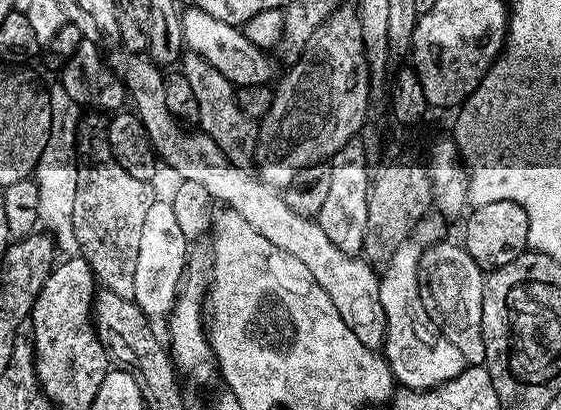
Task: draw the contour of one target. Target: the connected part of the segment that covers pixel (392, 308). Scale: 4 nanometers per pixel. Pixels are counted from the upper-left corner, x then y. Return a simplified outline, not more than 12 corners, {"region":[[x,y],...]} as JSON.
{"region":[[422,218],[380,274],[389,370],[434,389],[467,368],[459,347],[417,318],[421,259],[446,240]]}

